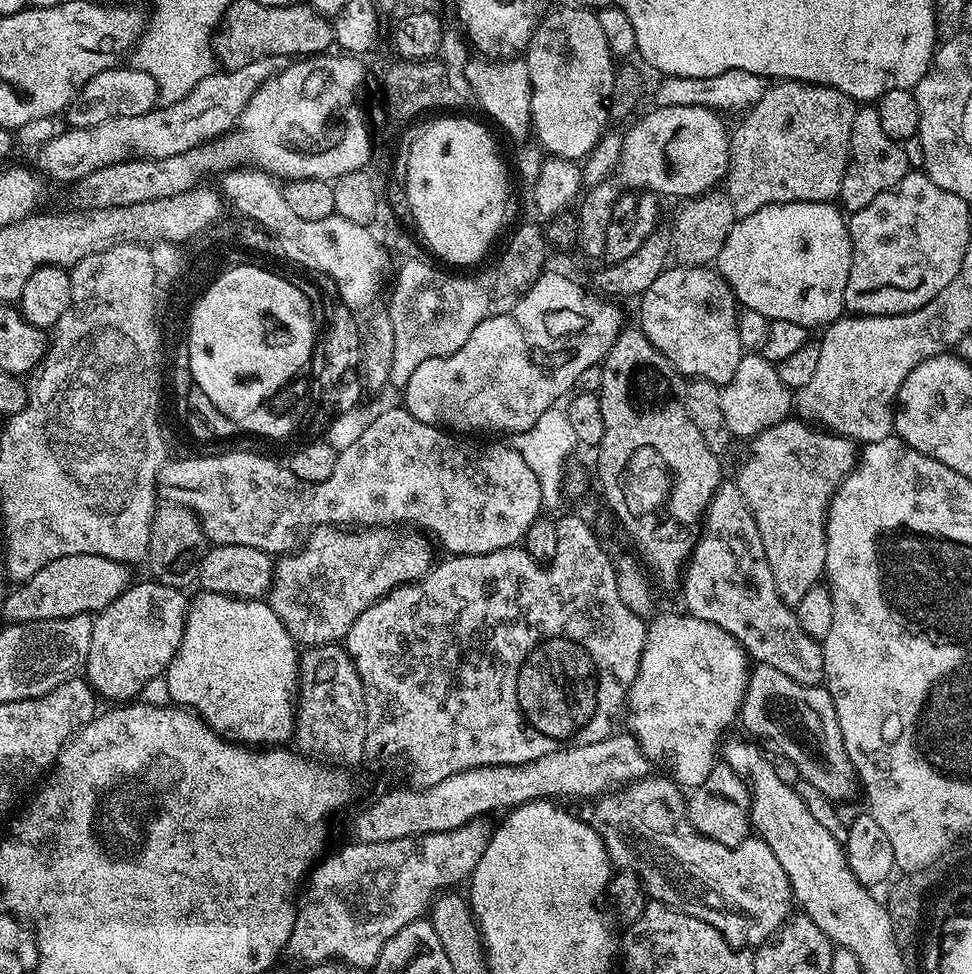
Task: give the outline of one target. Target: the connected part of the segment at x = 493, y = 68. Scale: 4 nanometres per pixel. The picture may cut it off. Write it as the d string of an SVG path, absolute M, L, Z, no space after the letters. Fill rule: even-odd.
M522 58L475 59L463 65L473 99L510 137L522 140L529 136L532 123L532 82L527 61Z

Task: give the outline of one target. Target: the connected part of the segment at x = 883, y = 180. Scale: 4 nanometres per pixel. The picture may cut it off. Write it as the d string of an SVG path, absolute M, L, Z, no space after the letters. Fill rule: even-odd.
M874 106L857 107L854 114L854 126L850 126L850 150L848 151L848 169L844 171L842 186L838 197L845 213L862 210L882 192L890 190L910 171L908 156L901 145L882 130L878 119L878 110Z

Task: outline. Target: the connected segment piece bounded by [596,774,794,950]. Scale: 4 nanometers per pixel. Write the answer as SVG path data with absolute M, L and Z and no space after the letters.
M649 775L621 787L615 794L599 797L597 804L600 805L596 808L596 816L600 819L599 827L613 865L633 872L653 901L669 904L671 908L702 918L702 922L717 928L733 948L744 950L749 947L747 944L767 944L793 915L792 887L786 878L786 870L782 870L782 862L774 858L774 850L759 838L749 838L737 848L728 848L698 832L688 817L685 793L667 776Z

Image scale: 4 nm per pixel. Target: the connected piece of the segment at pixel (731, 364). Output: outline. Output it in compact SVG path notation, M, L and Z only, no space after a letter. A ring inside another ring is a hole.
M668 266L639 297L639 331L685 378L723 385L746 354L740 342L736 296L712 266Z

